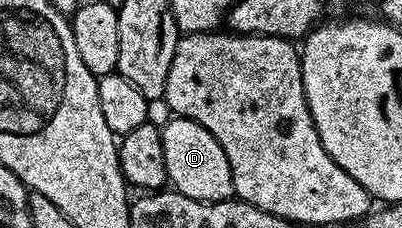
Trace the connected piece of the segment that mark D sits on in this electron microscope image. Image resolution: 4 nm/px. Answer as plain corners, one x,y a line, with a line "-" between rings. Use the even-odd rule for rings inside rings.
176,115
170,116
160,130
165,175
172,188
200,201
227,201
234,196
231,163
227,163
227,155
211,131
191,119

